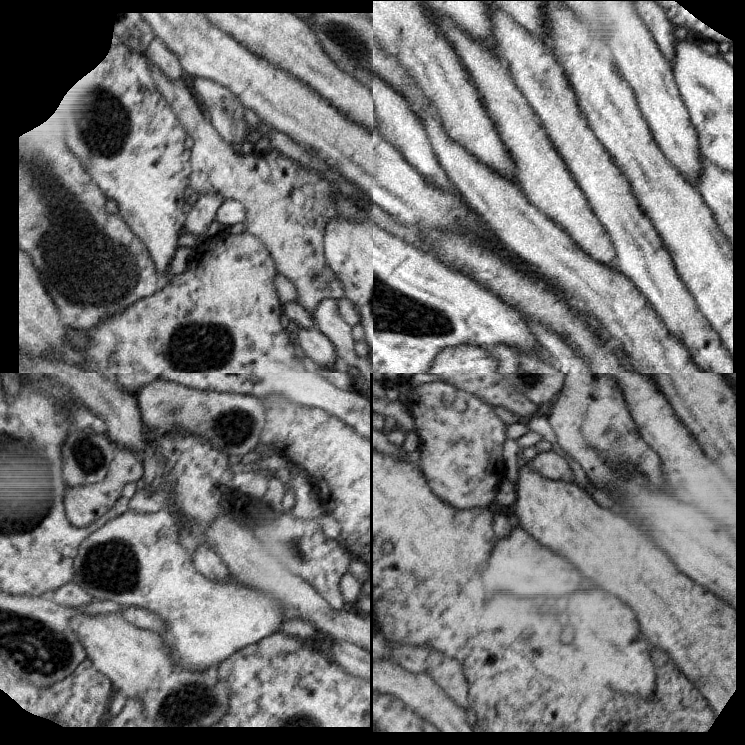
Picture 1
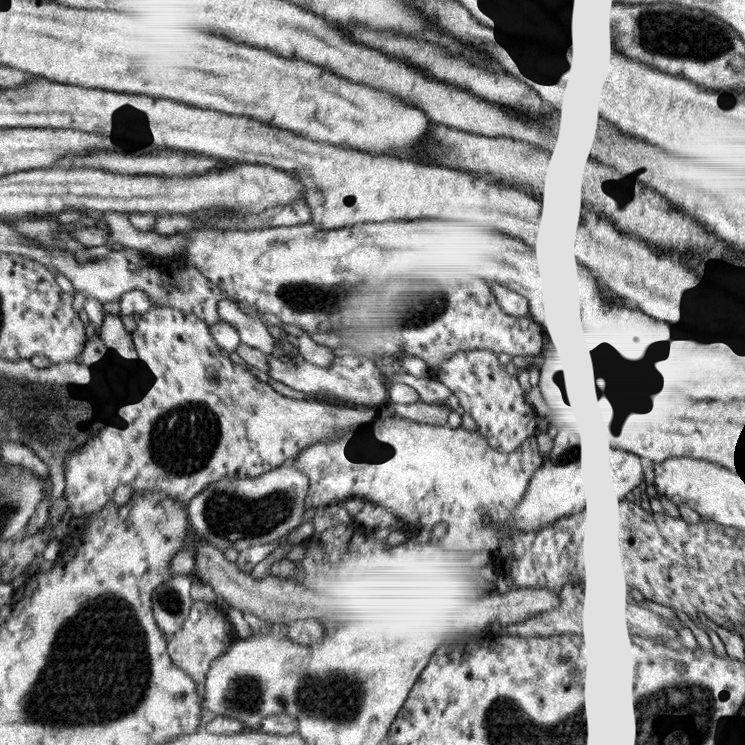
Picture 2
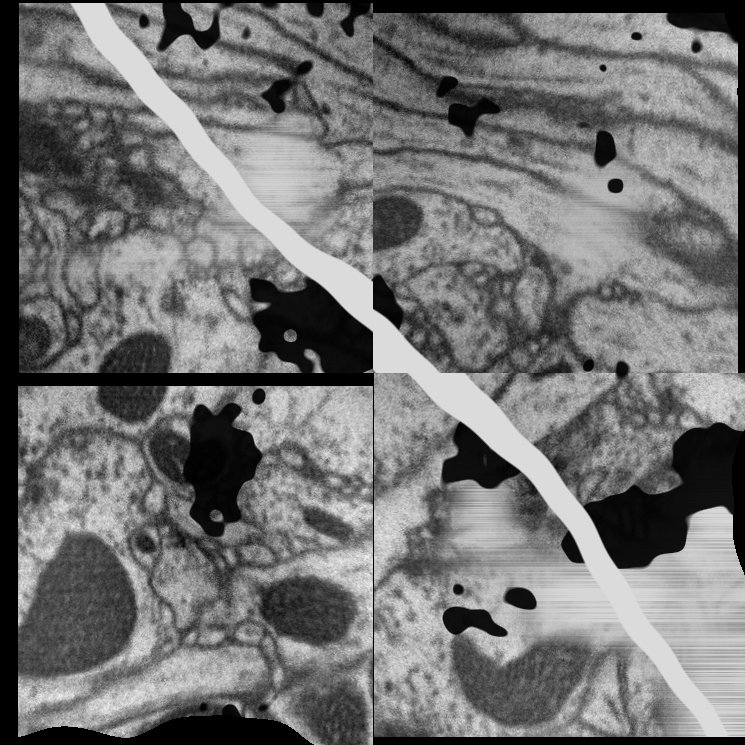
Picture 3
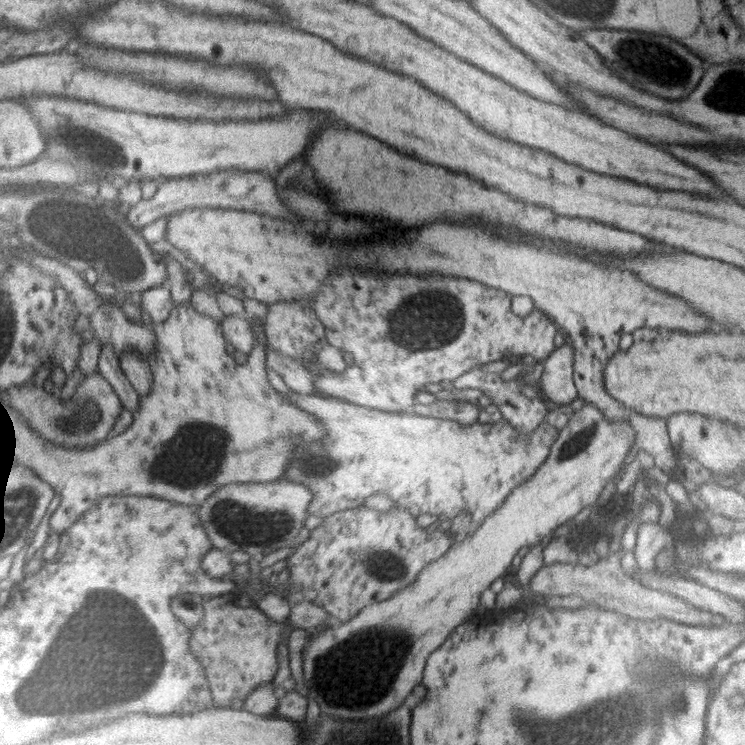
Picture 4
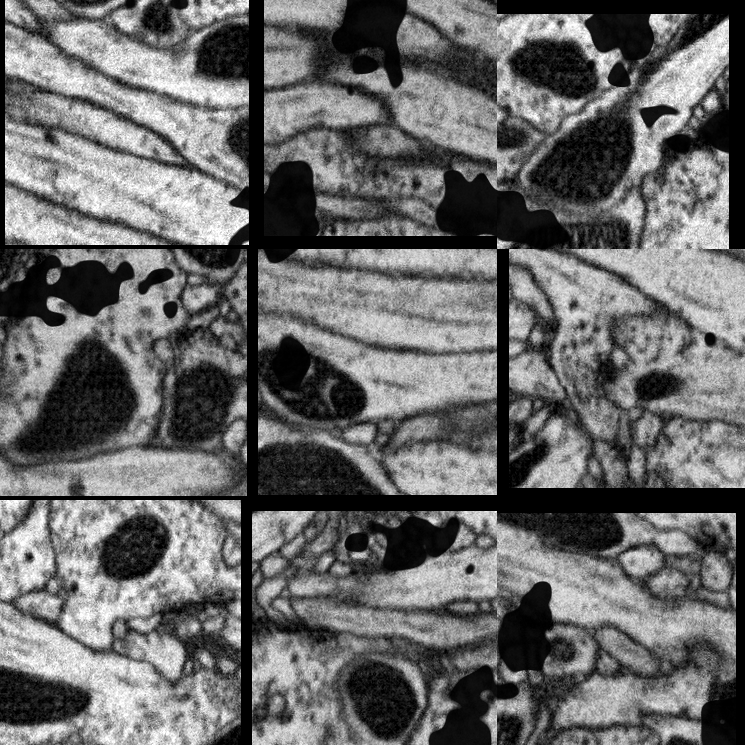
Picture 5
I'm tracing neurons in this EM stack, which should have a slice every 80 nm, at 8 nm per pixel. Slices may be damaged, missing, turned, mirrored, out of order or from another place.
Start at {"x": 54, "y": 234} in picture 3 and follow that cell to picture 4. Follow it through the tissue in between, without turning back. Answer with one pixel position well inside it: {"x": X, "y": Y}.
{"x": 109, "y": 367}

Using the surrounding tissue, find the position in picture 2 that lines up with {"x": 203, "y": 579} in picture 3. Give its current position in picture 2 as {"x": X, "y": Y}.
{"x": 226, "y": 654}

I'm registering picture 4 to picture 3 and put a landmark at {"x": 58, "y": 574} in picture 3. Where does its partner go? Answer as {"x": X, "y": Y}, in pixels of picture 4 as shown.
{"x": 79, "y": 624}

